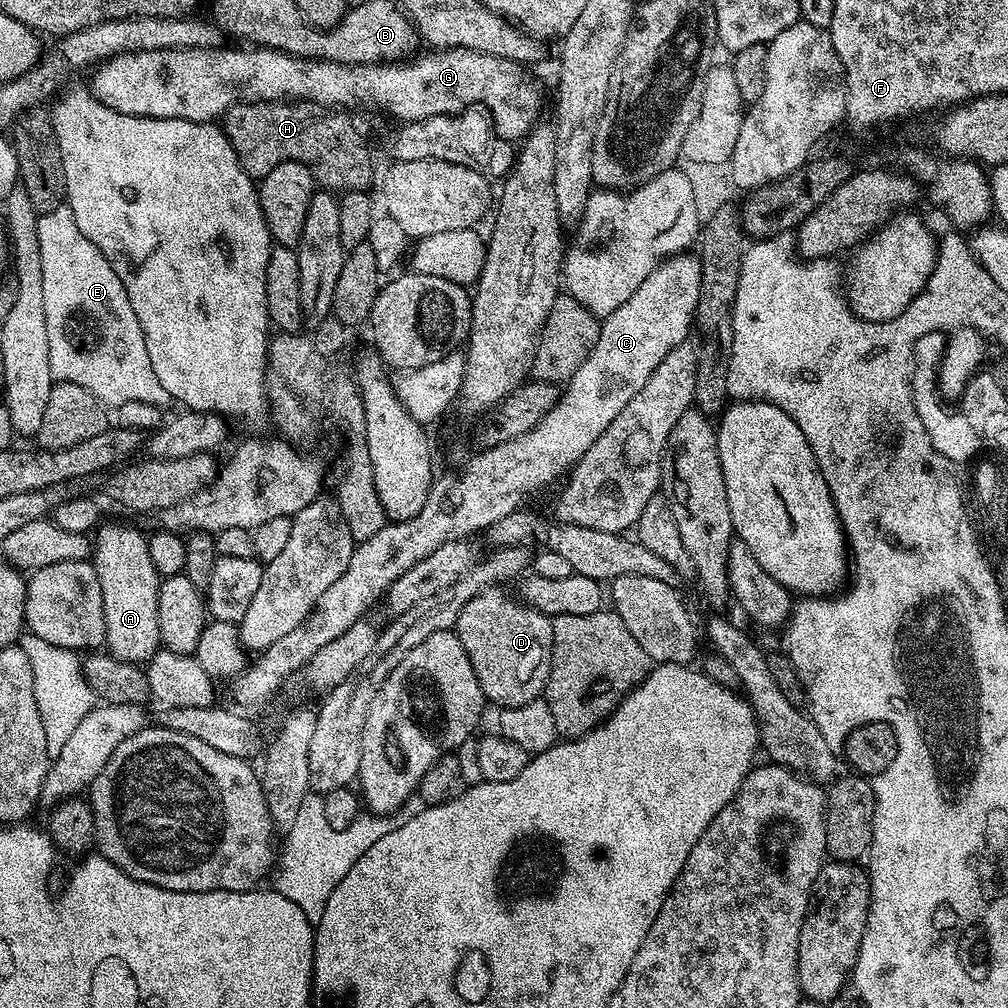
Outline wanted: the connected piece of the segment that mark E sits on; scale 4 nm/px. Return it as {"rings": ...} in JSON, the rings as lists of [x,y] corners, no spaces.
{"rings":[[[67,203],[39,213],[36,225],[38,250],[42,254],[42,302],[46,306],[46,324],[62,324],[66,318],[70,324],[76,318],[76,312],[80,314],[80,322],[76,324],[78,338],[82,340],[78,346],[80,354],[66,356],[66,378],[70,376],[70,383],[90,382],[88,378],[102,374],[108,386],[96,390],[93,396],[105,406],[146,402],[155,408],[167,409],[167,404],[173,403],[172,396],[162,382],[158,382],[150,366],[150,354],[146,354],[146,338],[138,314],[134,314],[126,286],[122,286],[122,278],[114,274],[112,263],[86,234],[82,234],[82,230],[78,230],[78,222],[74,222],[74,214]]]}

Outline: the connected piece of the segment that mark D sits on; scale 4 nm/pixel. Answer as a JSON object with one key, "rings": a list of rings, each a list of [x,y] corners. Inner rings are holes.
{"rings":[[[493,586],[482,589],[476,597],[470,598],[462,606],[454,627],[457,638],[462,642],[462,650],[466,650],[470,658],[470,666],[478,678],[485,701],[489,705],[497,704],[497,709],[500,710],[517,708],[526,702],[543,697],[544,687],[550,678],[552,643],[554,642],[553,617],[521,602],[515,595],[507,596],[503,590],[503,587]]]}

